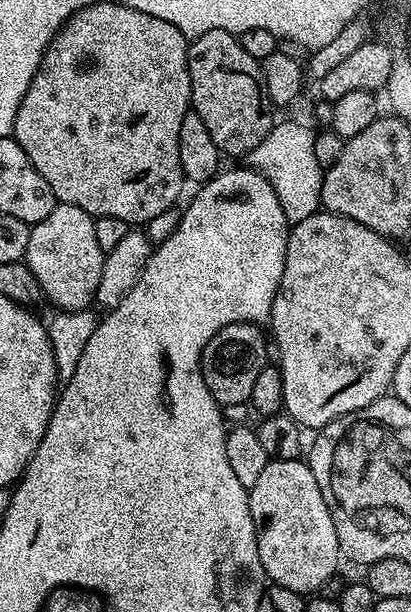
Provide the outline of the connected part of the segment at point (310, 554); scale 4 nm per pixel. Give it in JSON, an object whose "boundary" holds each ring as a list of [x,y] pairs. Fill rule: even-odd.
{"boundary":[[[270,458],[267,469],[263,469],[248,492],[251,517],[257,526],[259,561],[263,561],[266,580],[283,589],[295,589],[303,596],[320,592],[326,581],[338,574],[337,562],[342,562],[343,556],[331,509],[327,509],[327,501],[319,493],[319,481],[315,481],[308,462],[300,458]]]}

